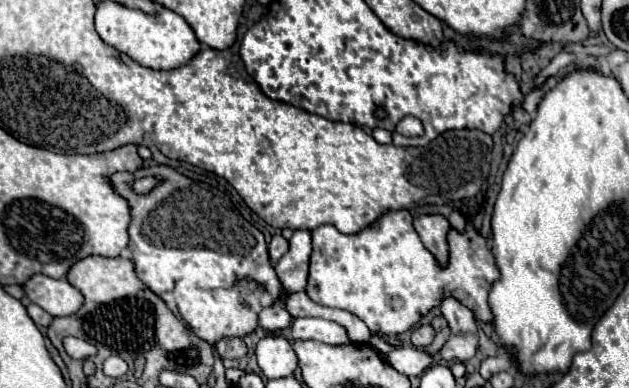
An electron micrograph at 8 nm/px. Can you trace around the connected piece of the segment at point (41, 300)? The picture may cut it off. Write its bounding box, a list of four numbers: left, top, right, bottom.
[23,275,83,317]

